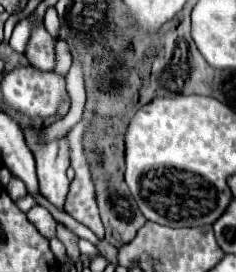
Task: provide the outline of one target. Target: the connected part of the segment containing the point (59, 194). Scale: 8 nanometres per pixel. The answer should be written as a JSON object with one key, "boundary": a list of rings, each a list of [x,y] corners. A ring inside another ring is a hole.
{"boundary":[[[25,130],[25,140],[35,152],[39,192],[57,210],[65,210],[65,198],[69,192],[69,178],[65,176],[65,170],[69,168],[69,154],[65,154],[67,138],[41,144],[39,130]]]}

